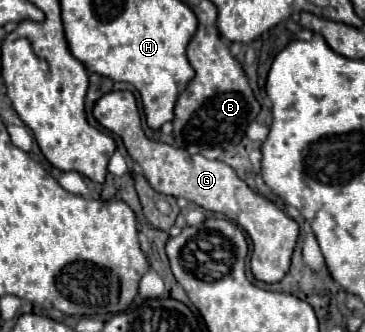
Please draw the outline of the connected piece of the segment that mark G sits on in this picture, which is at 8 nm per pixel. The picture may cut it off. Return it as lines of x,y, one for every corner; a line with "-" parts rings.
129,90
109,92
101,96
93,108
93,116
101,126
123,138
129,156
141,164
145,178
157,192
171,194
175,198
183,196
195,202
197,206
211,212
221,212
227,218
231,218
235,224
239,224
253,240
251,270
257,280
279,282
287,274
299,238
299,224
293,218
289,218
283,210
279,210
271,200
253,192
235,174
231,166
227,166
221,160
209,160
201,156
201,153
189,154
187,150
173,148
165,142
149,140
141,128
141,116
137,110
135,96

